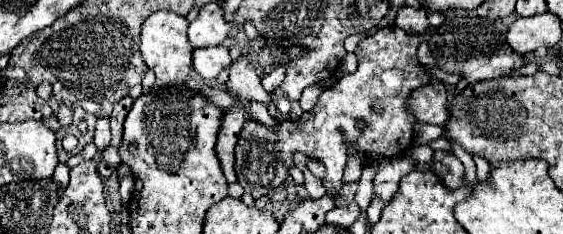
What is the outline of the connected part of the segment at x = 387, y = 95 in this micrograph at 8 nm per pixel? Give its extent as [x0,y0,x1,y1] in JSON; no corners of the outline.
[234,26,430,198]

